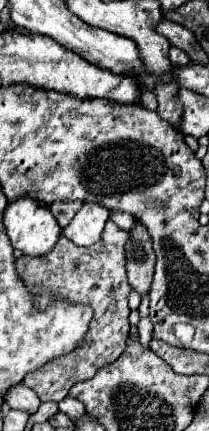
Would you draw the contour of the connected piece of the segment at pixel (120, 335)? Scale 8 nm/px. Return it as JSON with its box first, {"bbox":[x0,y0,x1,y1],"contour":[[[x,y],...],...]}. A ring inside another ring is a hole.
{"bbox":[17,219,131,401],"contour":[[[111,219],[105,225],[101,239],[91,247],[75,247],[65,237],[59,237],[53,251],[41,257],[19,257],[17,273],[23,277],[25,287],[35,295],[35,309],[47,309],[55,299],[63,299],[69,303],[87,305],[93,309],[93,319],[87,329],[87,335],[79,347],[71,353],[55,357],[45,363],[41,369],[25,375],[23,383],[31,387],[41,401],[61,401],[67,397],[69,389],[79,383],[91,379],[101,367],[113,363],[125,351],[125,343],[129,337],[129,307],[127,297],[131,287],[125,277],[125,245],[129,241],[129,233],[119,229]]]}

